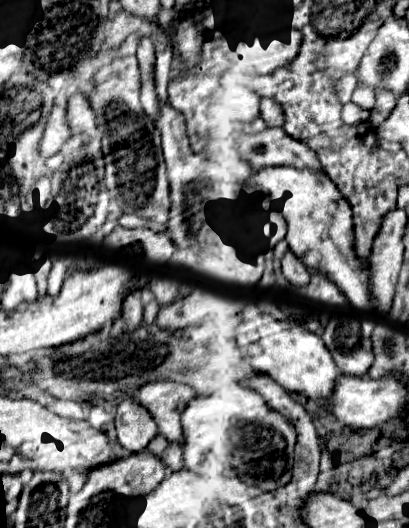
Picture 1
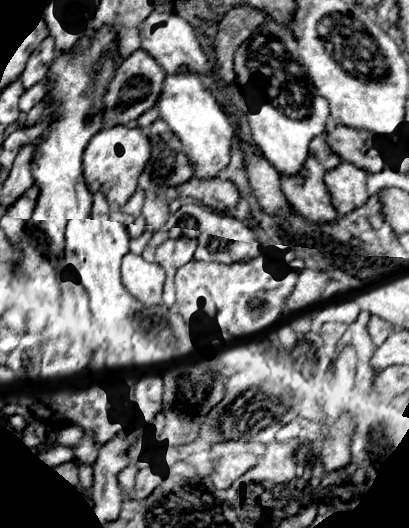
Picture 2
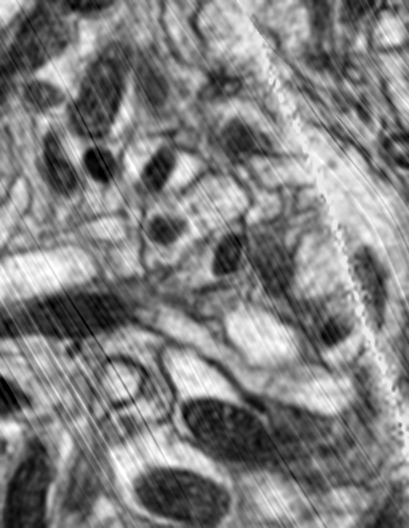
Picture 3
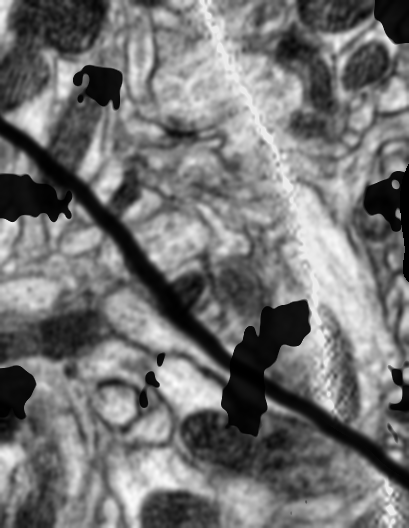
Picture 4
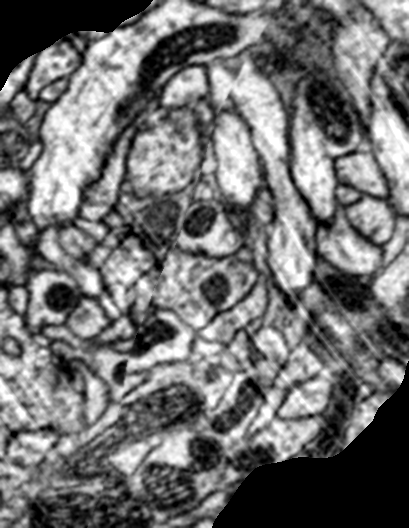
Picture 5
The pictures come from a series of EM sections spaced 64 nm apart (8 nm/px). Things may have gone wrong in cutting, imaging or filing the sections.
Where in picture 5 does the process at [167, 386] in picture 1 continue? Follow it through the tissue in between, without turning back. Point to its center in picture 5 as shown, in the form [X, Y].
[339, 242]

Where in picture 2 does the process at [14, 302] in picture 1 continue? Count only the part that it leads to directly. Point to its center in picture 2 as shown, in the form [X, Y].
[378, 329]

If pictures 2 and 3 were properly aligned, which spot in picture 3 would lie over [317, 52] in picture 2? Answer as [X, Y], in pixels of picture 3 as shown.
[213, 475]

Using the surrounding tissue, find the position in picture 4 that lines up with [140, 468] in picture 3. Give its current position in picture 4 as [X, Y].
[148, 496]

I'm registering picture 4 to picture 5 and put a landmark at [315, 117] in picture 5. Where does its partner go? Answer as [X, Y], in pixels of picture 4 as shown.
[218, 420]

